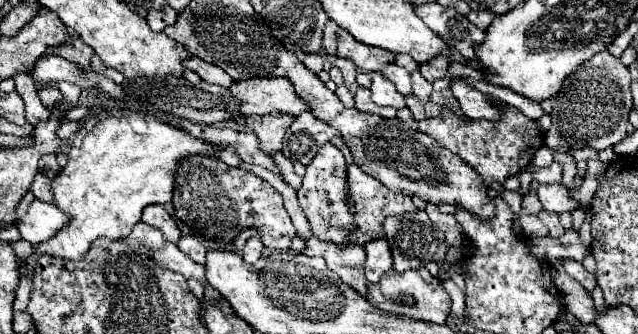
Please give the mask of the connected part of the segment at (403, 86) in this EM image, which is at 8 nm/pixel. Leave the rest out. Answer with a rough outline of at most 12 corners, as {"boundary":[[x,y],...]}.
{"boundary":[[396,65],[380,71],[388,77],[400,95],[414,95],[410,73]]}

